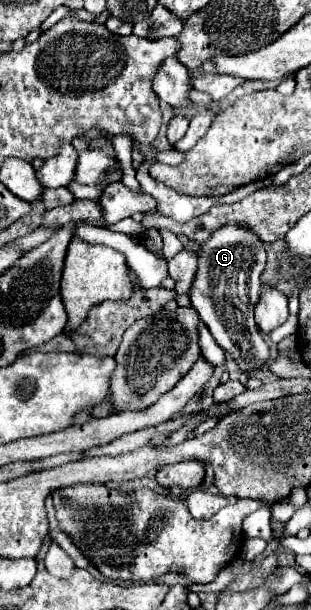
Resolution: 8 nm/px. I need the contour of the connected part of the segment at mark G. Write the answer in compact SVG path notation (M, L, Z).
M228 225L216 229L206 243L196 251L198 269L196 281L192 283L190 303L198 311L202 323L210 329L216 343L232 355L240 371L254 371L264 367L270 359L270 347L262 339L256 323L254 323L254 307L260 299L260 275L266 265L266 247L264 243L252 235L244 225Z

